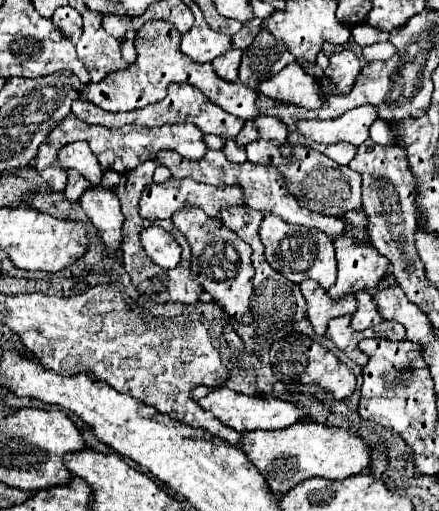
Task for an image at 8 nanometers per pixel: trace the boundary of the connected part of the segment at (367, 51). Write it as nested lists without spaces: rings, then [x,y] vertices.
[[[386,42],[386,44],[374,44],[370,48],[364,48],[362,54],[364,54],[366,62],[374,62],[374,60],[386,62],[386,60],[390,60],[394,56],[394,52],[396,52],[396,48],[390,42]]]

